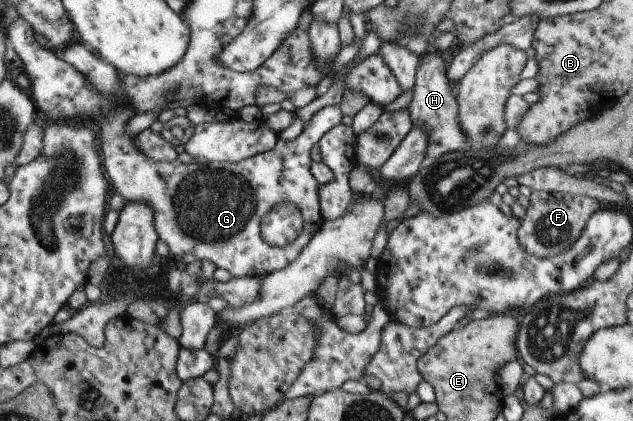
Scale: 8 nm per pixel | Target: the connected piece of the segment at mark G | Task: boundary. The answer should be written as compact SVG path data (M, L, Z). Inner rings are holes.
M79 37L62 50L62 58L82 72L104 94L114 100L112 108L103 119L99 119L102 133L102 147L107 174L115 185L116 191L124 196L126 201L145 201L154 209L154 223L160 240L169 246L170 253L179 259L185 254L193 254L197 260L211 259L217 268L226 269L232 277L264 277L278 270L287 268L297 260L301 251L309 244L312 236L318 233L325 224L320 204L320 184L312 171L311 152L319 140L341 122L344 112L340 105L328 105L317 111L309 120L304 131L293 141L278 140L277 146L269 152L242 160L238 163L231 161L193 162L185 164L181 160L157 163L152 161L141 149L136 147L134 136L123 134L125 124L135 115L130 107L122 102L120 94L120 76L117 68L101 60L96 50L87 46ZM285 202L297 203L304 214L304 230L300 237L286 247L270 245L262 235L262 220L272 211L273 207Z

